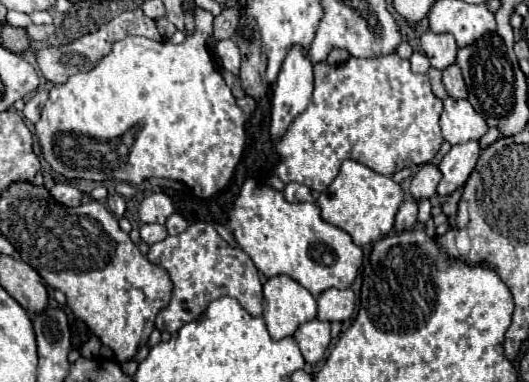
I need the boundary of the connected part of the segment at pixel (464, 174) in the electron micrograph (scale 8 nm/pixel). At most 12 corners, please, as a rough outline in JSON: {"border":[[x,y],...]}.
{"border":[[478,140],[452,146],[438,166],[438,194],[448,196],[472,174]]}

